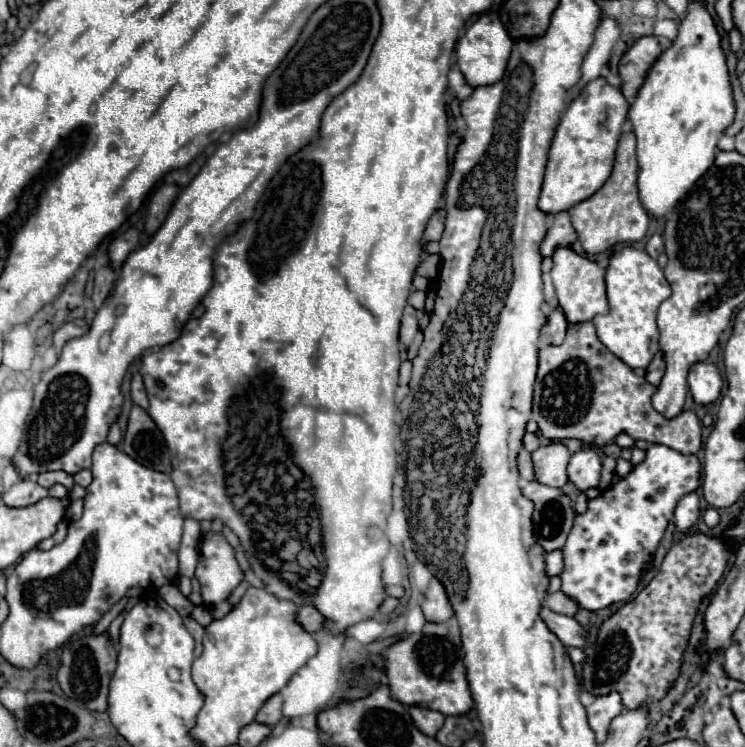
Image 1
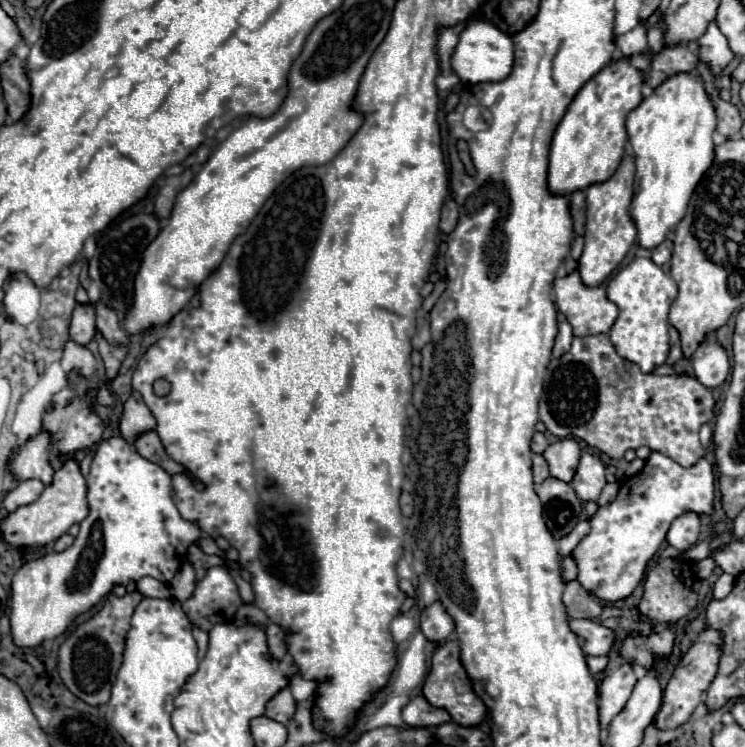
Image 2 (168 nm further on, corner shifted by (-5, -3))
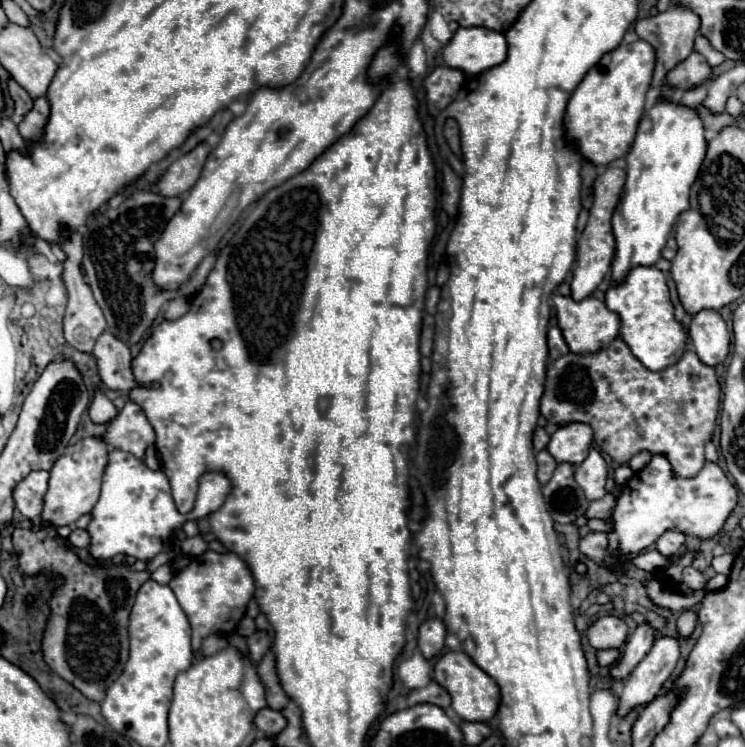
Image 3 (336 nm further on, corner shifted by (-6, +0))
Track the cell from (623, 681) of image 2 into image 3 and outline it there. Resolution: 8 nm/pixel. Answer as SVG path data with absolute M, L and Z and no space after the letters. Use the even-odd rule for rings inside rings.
M639 625L625 643L621 659L611 667L611 679L627 679L639 661L649 653L653 641L653 629L649 625Z

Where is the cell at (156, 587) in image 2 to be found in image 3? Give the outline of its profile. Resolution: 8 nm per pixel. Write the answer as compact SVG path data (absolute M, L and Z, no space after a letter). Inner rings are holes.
M161 565L159 569L155 569L151 573L151 579L157 581L157 583L161 583L161 585L167 585L171 581L171 577L173 577L173 573L171 573L171 567L169 565Z

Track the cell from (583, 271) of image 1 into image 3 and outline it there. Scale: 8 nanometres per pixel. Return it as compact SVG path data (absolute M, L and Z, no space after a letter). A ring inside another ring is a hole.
M553 295L553 307L557 309L559 327L573 353L597 353L619 335L619 315L607 309L605 301L593 295L585 297L583 301L573 301L571 297L565 295Z

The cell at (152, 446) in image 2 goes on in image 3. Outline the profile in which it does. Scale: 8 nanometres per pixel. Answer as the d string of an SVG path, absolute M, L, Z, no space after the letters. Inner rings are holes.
M151 445L147 451L145 451L145 463L147 467L151 469L161 469L161 457L159 457L159 451L155 445Z

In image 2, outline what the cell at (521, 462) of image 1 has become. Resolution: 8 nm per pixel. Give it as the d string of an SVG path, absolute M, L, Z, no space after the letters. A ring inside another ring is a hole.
M534 454L532 456L532 470L534 470L534 482L536 484L542 484L542 480L546 480L550 476L548 464L546 464L542 454Z

